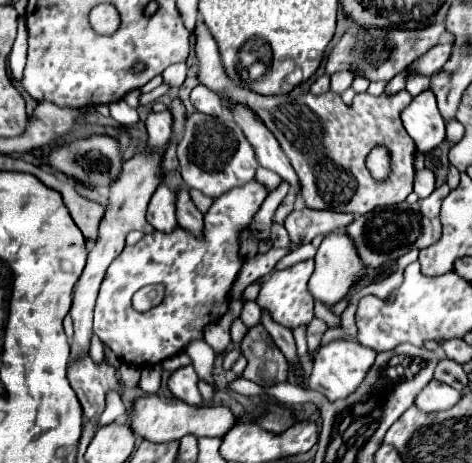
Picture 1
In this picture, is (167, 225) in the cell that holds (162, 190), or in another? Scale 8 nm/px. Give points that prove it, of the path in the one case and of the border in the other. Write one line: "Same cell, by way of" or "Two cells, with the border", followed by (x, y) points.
Same cell, by way of (161, 220)

